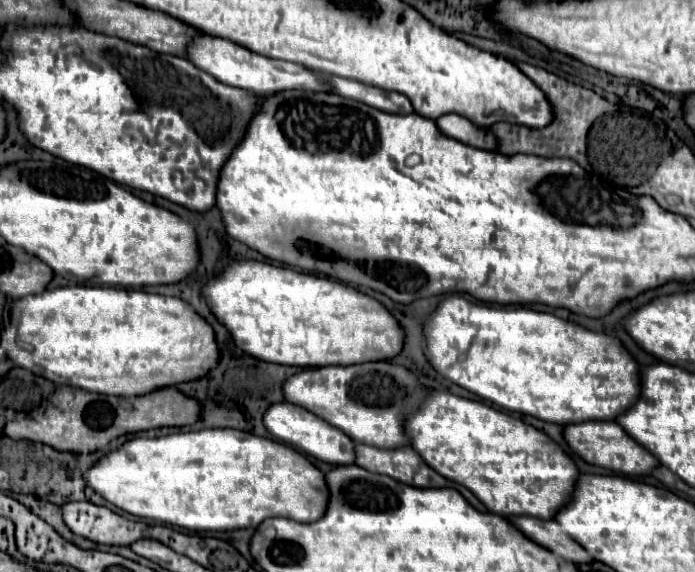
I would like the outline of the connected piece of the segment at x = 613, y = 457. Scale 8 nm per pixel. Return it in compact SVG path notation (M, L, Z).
M586 421L586 423L578 423L578 425L566 425L564 437L566 437L568 445L584 461L610 469L620 475L644 477L644 475L650 475L652 469L656 469L660 465L660 461L650 451L644 451L644 447L640 447L632 437L626 435L626 431L618 423L612 423L612 421Z

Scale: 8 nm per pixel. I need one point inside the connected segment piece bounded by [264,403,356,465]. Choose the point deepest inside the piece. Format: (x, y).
(291, 424)

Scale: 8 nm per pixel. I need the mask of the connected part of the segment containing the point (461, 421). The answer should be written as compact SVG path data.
M434 391L432 399L424 403L422 411L416 411L408 419L406 433L412 439L412 447L432 469L436 469L446 479L470 489L490 513L498 513L502 517L528 515L538 519L554 519L556 513L568 503L568 499L572 499L572 491L580 477L574 459L544 431L538 431L536 427L480 401L462 399L450 393Z

